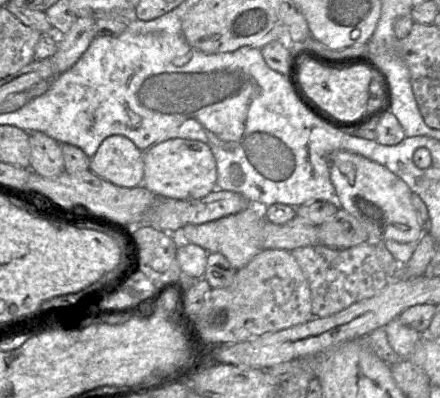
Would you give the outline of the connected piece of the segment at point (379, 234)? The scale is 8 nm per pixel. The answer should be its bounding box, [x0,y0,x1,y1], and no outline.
[329,150,424,244]

